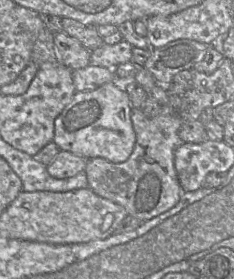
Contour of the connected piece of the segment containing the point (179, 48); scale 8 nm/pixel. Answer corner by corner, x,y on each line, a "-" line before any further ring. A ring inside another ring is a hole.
179,39
160,48
155,48
144,67
154,76
158,84
168,86
180,72
194,69
194,65
205,57
209,47
210,45
196,40

